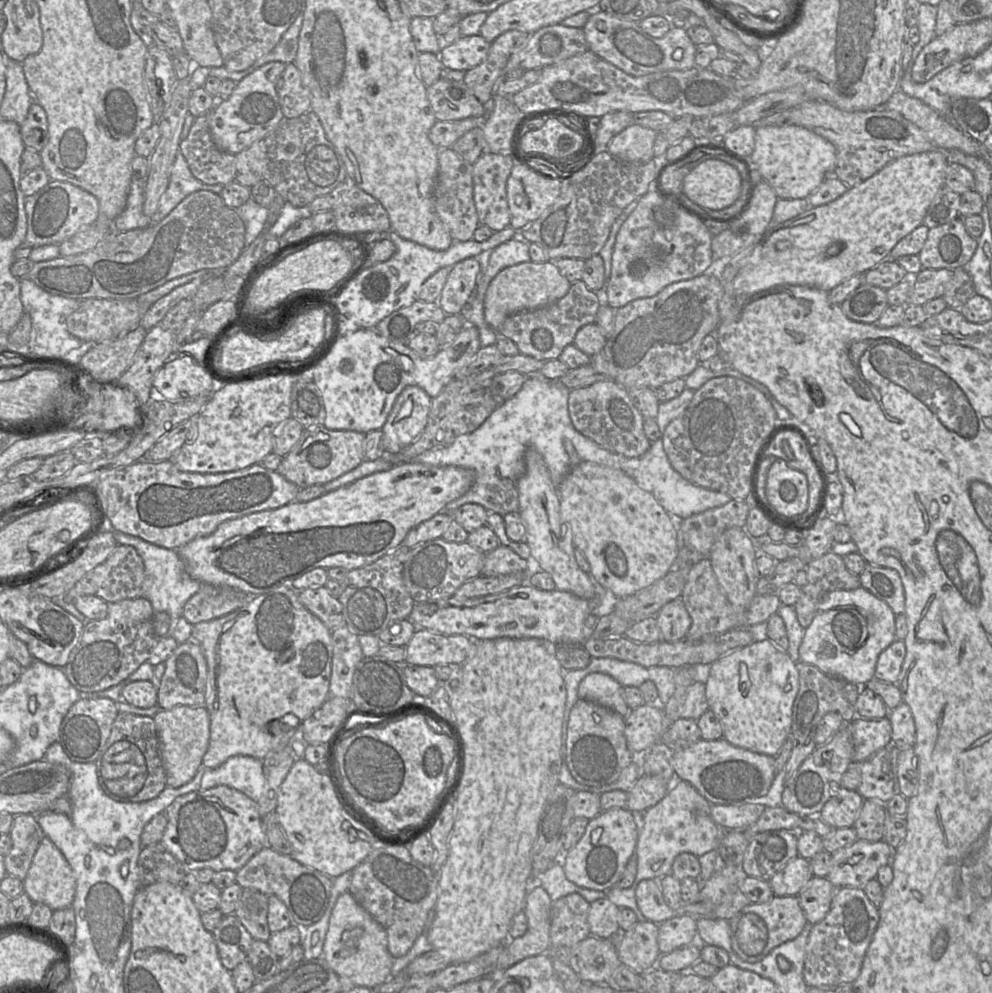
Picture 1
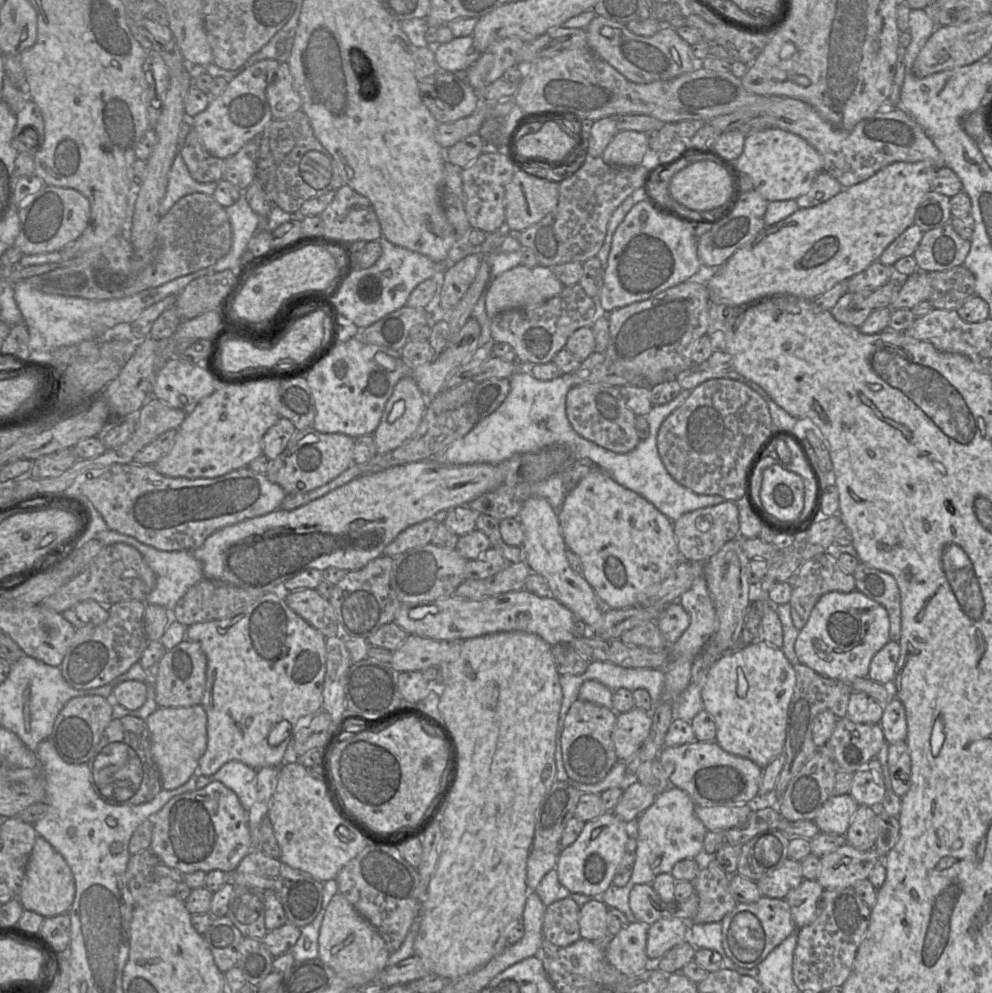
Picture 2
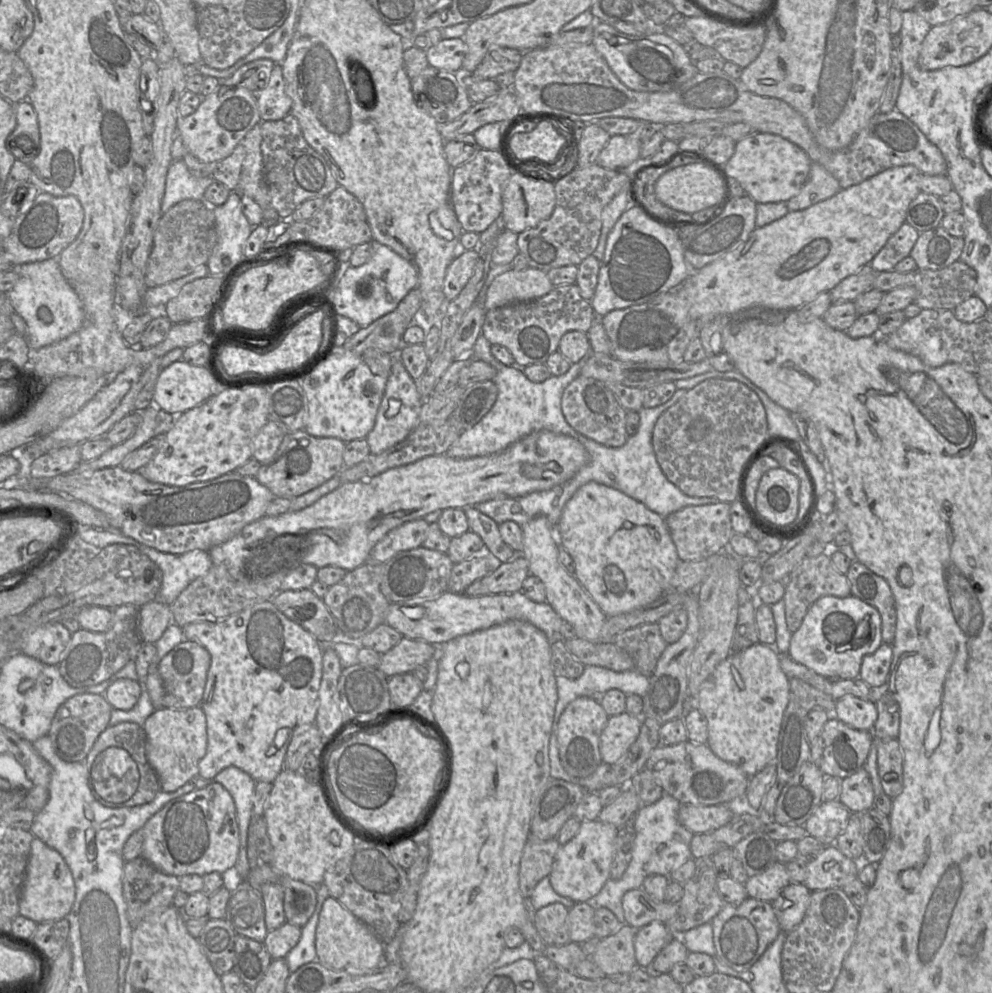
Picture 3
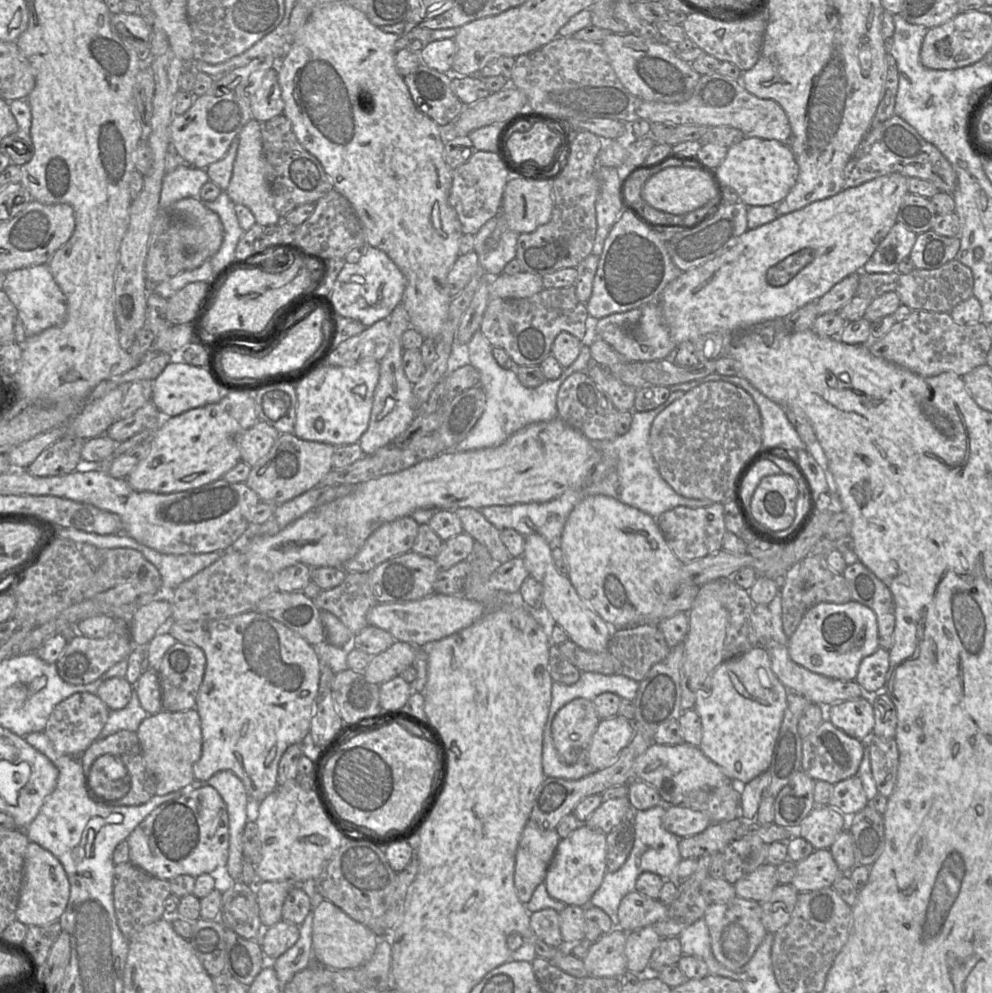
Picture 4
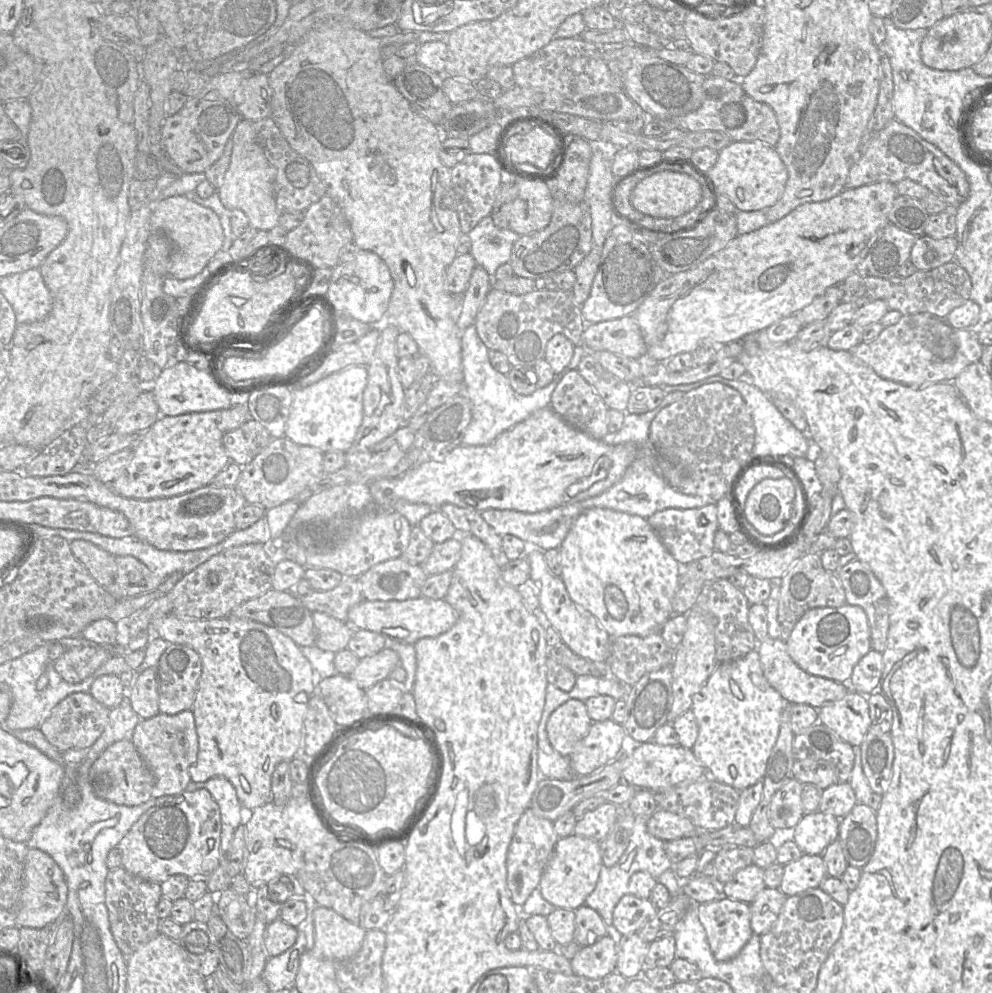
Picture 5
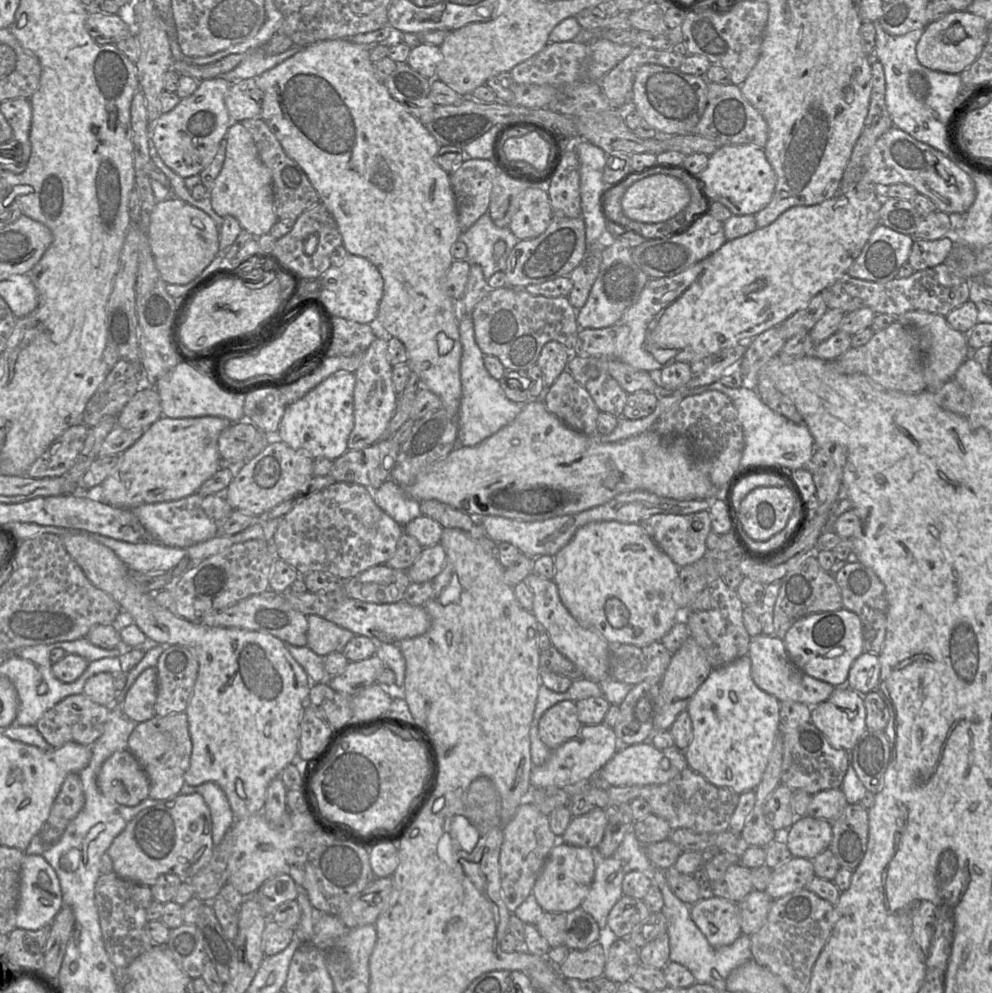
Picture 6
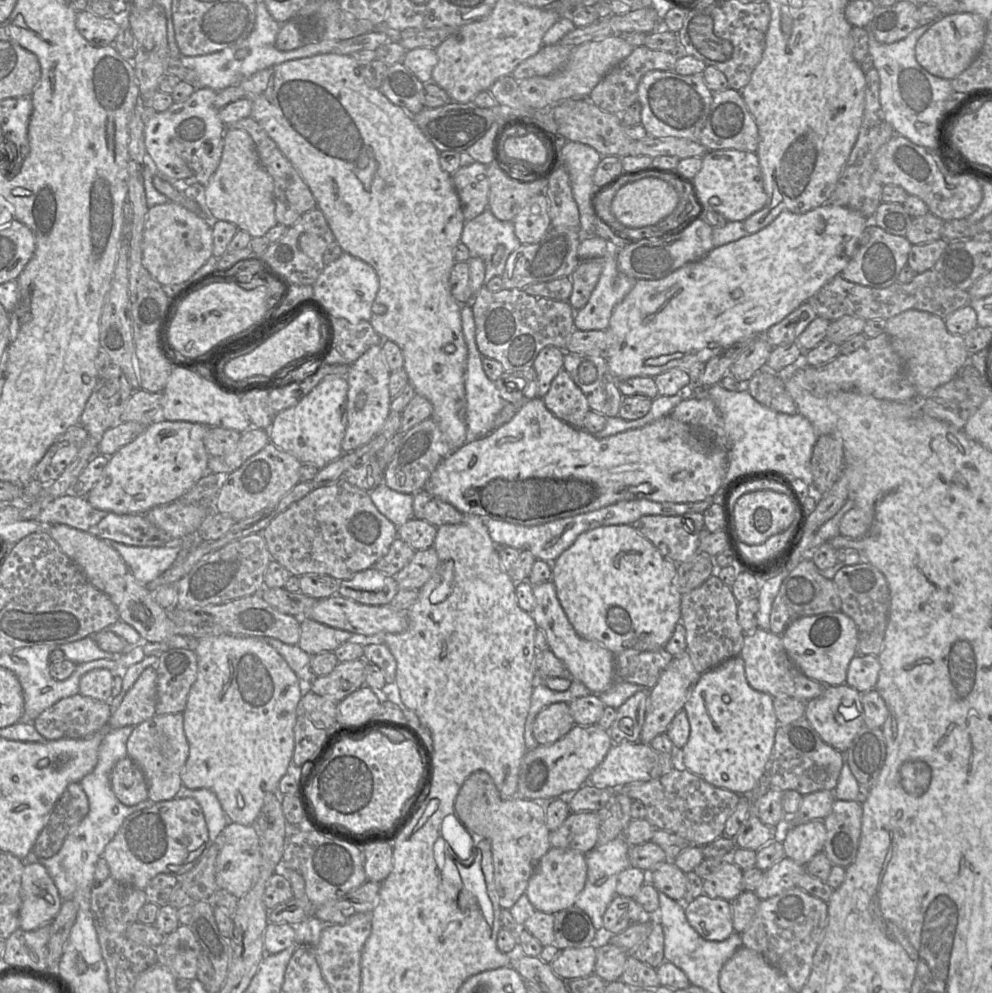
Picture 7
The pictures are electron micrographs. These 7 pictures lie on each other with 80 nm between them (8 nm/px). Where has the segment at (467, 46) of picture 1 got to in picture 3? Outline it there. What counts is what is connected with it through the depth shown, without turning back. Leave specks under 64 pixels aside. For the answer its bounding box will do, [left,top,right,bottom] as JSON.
[426,38,467,72]

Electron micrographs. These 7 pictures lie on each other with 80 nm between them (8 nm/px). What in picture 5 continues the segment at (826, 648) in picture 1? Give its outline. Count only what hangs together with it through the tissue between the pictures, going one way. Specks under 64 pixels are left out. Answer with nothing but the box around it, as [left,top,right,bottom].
[786,603,871,683]

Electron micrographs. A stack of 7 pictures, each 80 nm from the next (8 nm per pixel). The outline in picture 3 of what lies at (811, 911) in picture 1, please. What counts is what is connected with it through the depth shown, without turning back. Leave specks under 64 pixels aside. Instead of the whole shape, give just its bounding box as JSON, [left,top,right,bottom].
[771,883,811,932]

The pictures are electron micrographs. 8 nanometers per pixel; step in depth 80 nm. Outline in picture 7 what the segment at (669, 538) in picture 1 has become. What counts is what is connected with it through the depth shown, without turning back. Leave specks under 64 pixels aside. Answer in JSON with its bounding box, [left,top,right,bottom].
[552,525,681,656]

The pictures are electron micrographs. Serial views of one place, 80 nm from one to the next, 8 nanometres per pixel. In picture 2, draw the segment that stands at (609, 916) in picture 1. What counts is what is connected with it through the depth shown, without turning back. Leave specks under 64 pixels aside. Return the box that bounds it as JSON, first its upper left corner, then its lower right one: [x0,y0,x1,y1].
[579,900,608,941]

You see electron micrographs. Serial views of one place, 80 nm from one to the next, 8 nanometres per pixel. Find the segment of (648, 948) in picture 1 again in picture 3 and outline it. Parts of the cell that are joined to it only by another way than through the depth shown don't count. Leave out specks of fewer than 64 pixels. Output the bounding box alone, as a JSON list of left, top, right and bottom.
[588,926,637,976]

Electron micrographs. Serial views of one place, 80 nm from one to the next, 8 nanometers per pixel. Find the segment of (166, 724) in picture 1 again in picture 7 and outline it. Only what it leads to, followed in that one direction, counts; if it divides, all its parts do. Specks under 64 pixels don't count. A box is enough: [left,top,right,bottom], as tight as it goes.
[126,714,189,803]

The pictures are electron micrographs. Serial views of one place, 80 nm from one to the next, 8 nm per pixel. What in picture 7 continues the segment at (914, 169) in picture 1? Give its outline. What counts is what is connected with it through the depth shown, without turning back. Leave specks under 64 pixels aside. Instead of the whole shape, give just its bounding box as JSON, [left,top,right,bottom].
[605,204,871,381]

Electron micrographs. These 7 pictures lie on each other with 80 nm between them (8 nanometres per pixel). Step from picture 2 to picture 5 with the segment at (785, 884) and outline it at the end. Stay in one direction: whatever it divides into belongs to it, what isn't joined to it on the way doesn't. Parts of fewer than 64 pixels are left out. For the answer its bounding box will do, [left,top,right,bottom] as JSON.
[724,864,764,904]

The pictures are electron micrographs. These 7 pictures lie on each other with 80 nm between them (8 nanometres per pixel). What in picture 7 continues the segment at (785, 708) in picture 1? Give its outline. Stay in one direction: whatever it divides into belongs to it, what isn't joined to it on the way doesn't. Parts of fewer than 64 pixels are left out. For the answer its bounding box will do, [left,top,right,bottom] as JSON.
[674,656,779,796]

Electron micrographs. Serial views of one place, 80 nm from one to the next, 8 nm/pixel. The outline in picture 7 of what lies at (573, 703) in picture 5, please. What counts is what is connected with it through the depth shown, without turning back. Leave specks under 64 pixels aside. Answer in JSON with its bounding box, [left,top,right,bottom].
[533,702,574,745]

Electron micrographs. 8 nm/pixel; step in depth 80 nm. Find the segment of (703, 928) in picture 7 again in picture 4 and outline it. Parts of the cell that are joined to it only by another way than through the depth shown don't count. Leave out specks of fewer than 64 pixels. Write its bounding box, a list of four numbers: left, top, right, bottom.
[705,898,767,971]

